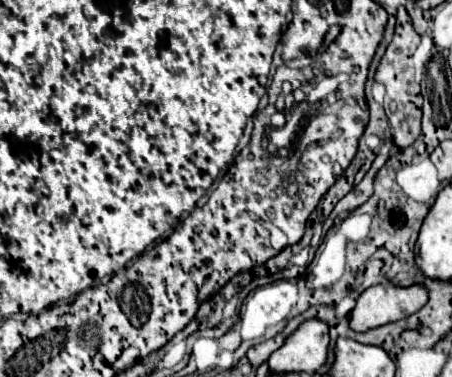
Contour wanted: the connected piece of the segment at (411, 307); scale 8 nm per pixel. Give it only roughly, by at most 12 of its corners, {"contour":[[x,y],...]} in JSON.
{"contour":[[365,289],[349,313],[353,331],[369,331],[419,311],[427,291]]}

